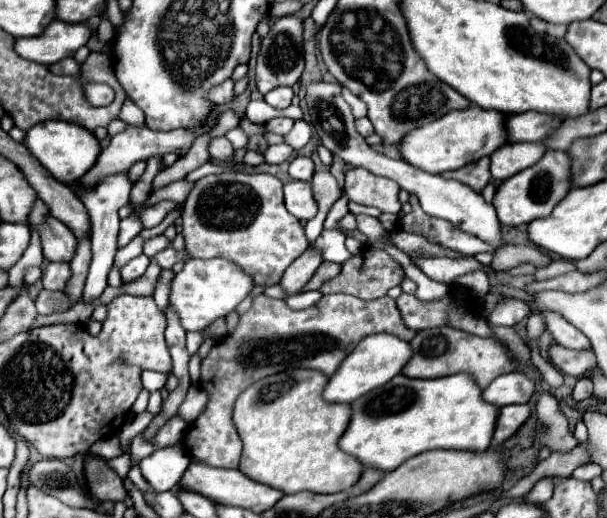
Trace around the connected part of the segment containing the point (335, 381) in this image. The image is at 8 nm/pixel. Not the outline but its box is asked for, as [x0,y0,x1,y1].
[324,333,412,403]

